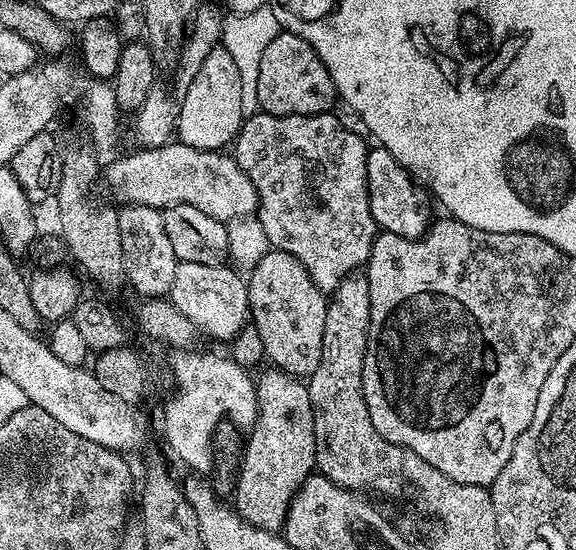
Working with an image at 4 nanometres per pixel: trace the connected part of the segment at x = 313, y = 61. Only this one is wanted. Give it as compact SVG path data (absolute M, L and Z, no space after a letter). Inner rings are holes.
M284 30L271 38L263 59L259 62L257 106L272 116L314 116L320 112L333 112L339 97L327 66L302 36Z

